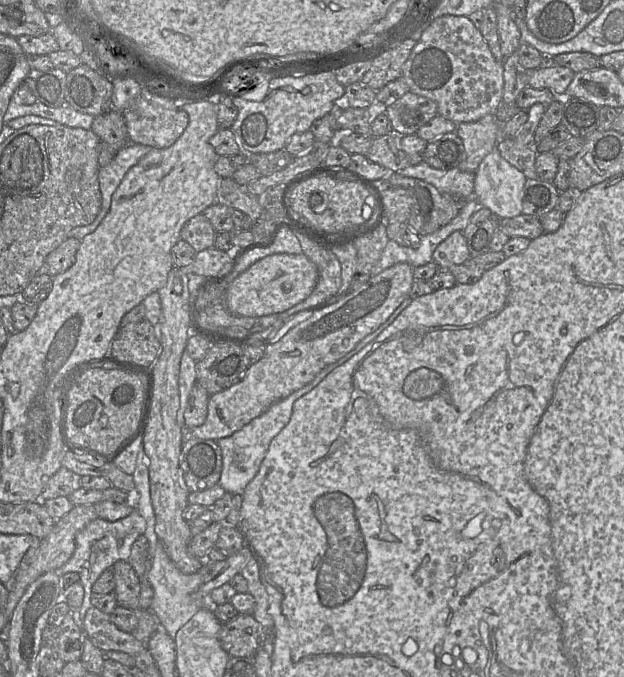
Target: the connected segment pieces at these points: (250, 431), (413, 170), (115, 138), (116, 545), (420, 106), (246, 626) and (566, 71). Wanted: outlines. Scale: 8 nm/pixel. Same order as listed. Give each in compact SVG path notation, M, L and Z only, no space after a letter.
M411 298L405 299L402 304L392 313L388 320L385 321L376 331L366 336L357 344L357 346L352 351L347 353L344 357L324 368L310 383L305 385L303 388L293 392L287 398L284 398L279 402L273 404L262 415L253 419L250 423L245 425L242 429L235 432L231 436L217 440L222 454L222 471L218 484L222 488L224 488L226 492L229 492L233 495L243 494L247 485L258 473L272 439L277 436L289 423L293 413L294 403L299 398L309 393L316 386L318 386L318 384L320 384L320 382L322 382L322 380L324 380L332 371L350 360L366 345L376 339L377 336L399 316L399 314L411 303L412 300L413 299Z
M422 161L395 173L405 177L421 179L436 187L440 192L448 194L459 201L467 201L474 198L475 173L461 171L458 167L440 170Z
M115 109L96 116L91 130L102 143L109 145L115 151L119 151L129 144L129 135L123 114Z
M134 509L127 517L114 522L97 518L91 521L76 535L74 553L71 558L58 569L58 573L60 575L69 572L79 574L79 581L84 588L84 598L81 607L75 610L78 612L78 618L83 618L88 609L92 606L92 588L99 576L103 571L112 567L117 561L127 560L130 556L133 543L140 535L143 535L145 531L146 521L139 514L138 510Z
M410 91L386 107L379 108L384 108L397 136L416 134L421 126L439 115L435 101Z
M238 614L222 625L220 643L230 657L254 656L259 645L260 624L253 615Z
M545 63L530 73L528 86L535 89L549 89L556 96L565 96L566 90L575 76L570 68Z

